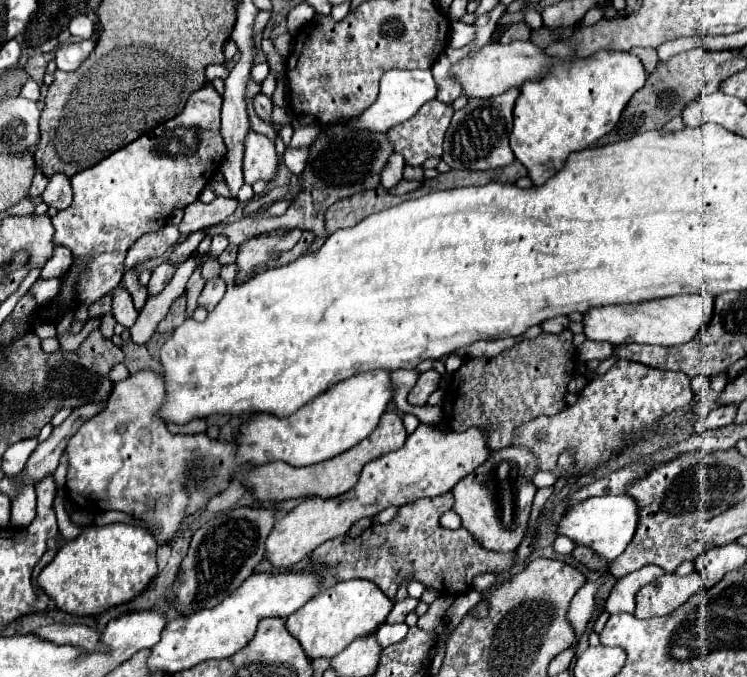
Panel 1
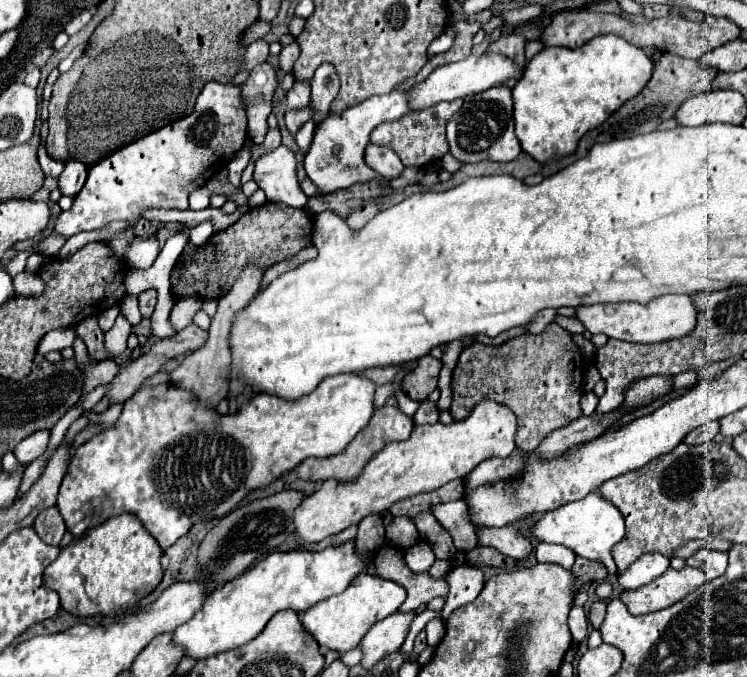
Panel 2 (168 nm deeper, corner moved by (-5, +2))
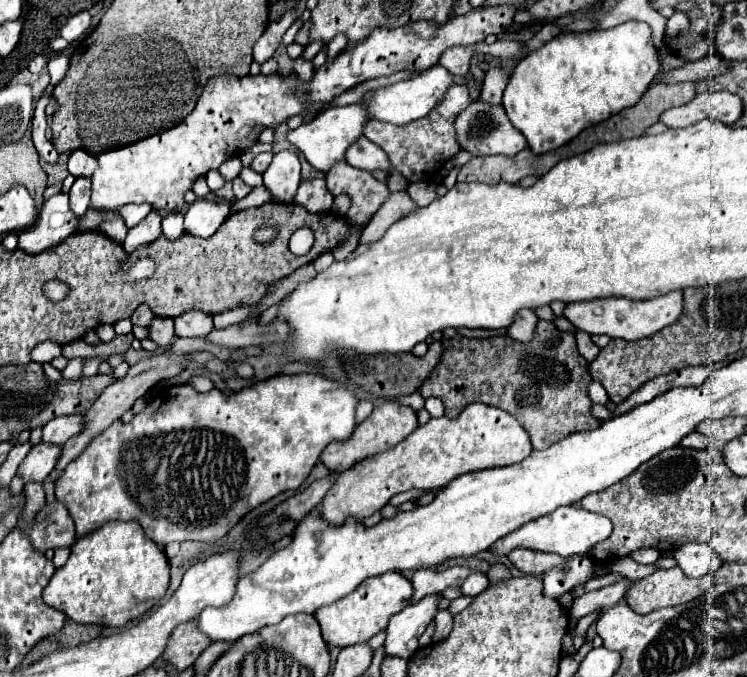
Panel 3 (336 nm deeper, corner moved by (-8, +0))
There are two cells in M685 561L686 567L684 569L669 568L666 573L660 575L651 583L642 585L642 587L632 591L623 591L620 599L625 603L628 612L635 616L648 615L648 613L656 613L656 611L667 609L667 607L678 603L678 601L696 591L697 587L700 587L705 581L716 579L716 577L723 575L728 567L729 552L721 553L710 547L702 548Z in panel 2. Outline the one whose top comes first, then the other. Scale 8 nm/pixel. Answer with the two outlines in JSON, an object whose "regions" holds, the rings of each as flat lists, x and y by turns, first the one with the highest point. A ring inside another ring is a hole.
{"regions":[[[710,547,697,550,686,560,686,566,699,568,706,574,707,580,723,575,729,563,729,552,715,551]],[[689,566,679,570,669,568,651,583,632,591,623,591,620,599,631,615,648,615,678,603,696,591,705,581,706,574,699,568]]]}

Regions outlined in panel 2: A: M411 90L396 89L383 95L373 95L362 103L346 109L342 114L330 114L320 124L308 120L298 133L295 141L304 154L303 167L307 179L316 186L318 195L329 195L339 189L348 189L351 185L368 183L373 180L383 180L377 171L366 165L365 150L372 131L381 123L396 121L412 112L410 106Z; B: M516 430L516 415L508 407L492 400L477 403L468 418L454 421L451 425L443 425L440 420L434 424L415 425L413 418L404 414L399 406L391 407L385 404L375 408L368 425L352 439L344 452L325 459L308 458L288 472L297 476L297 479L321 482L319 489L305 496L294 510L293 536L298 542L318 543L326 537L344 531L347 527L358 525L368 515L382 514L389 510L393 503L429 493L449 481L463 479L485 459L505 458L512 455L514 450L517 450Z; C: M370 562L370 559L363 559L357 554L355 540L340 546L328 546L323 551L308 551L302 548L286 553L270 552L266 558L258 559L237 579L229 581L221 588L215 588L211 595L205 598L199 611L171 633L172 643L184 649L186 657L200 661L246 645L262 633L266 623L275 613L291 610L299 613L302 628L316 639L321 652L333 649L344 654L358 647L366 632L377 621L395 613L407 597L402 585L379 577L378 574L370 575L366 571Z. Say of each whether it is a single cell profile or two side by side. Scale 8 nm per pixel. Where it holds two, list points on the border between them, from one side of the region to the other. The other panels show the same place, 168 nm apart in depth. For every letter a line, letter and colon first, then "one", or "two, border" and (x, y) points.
A: two, border (317, 124), (311, 140), (305, 156)
B: two, border (415, 425), (405, 440), (388, 442), (354, 480), (337, 481), (327, 478), (321, 482)
C: two, border (365, 571), (360, 572), (340, 592), (312, 604), (306, 610), (298, 612)

